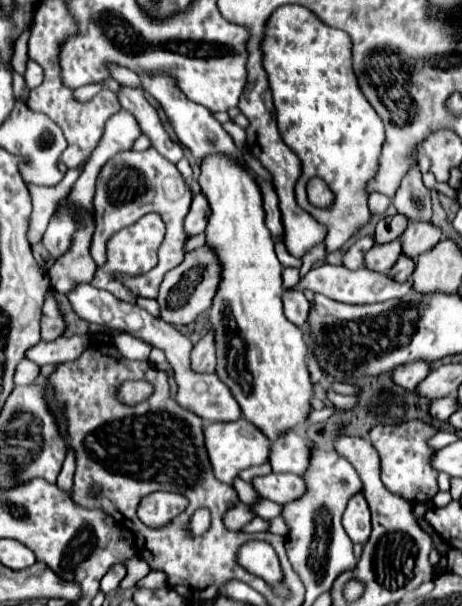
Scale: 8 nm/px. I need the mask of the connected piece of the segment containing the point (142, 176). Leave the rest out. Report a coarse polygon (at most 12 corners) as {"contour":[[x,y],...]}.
{"contour":[[153,147],[125,151],[97,177],[91,257],[147,213],[167,225],[159,263],[119,275],[135,297],[157,297],[183,259],[191,189]]}

